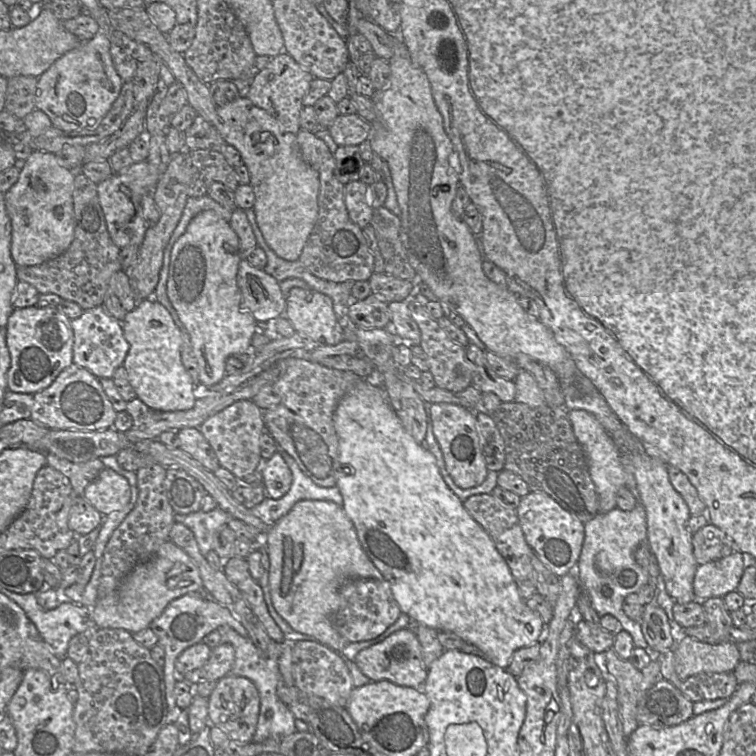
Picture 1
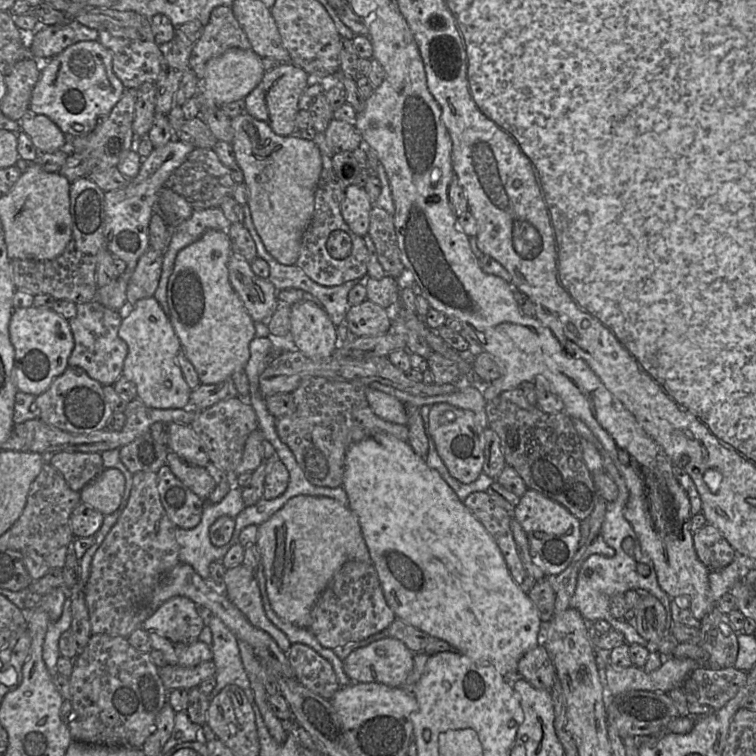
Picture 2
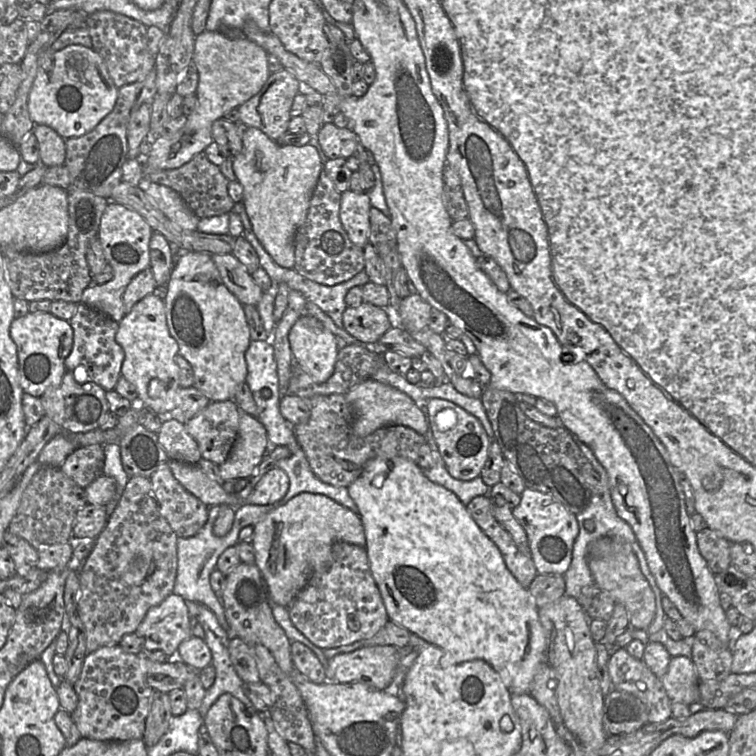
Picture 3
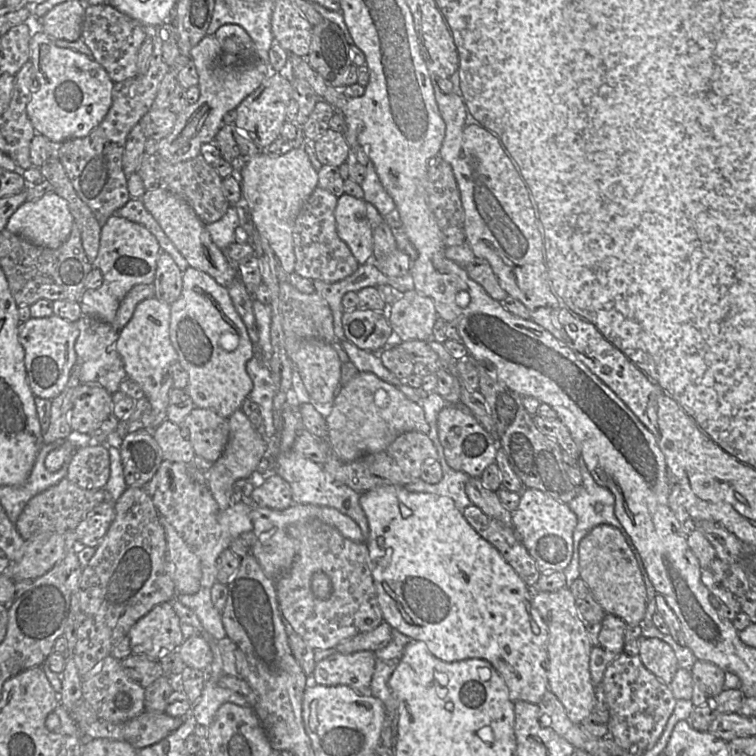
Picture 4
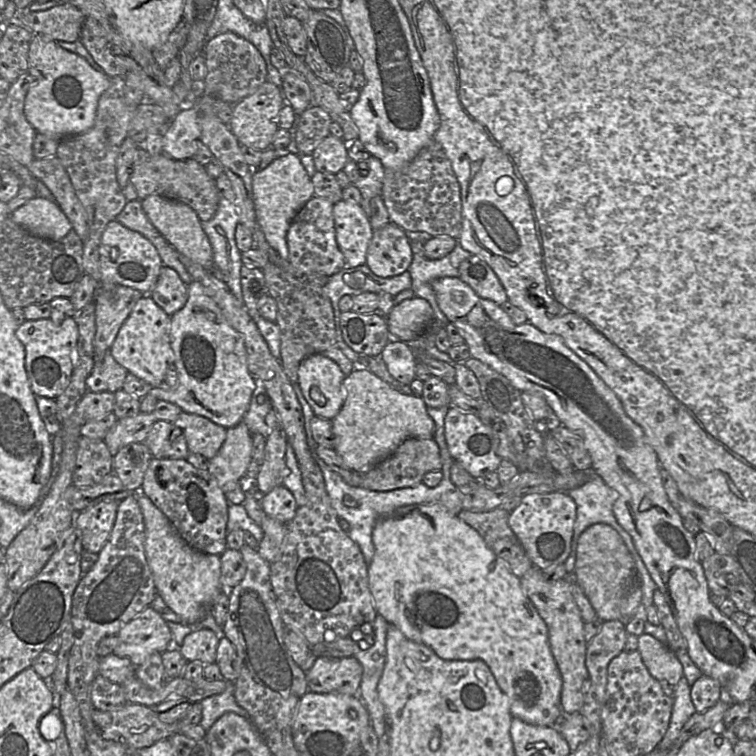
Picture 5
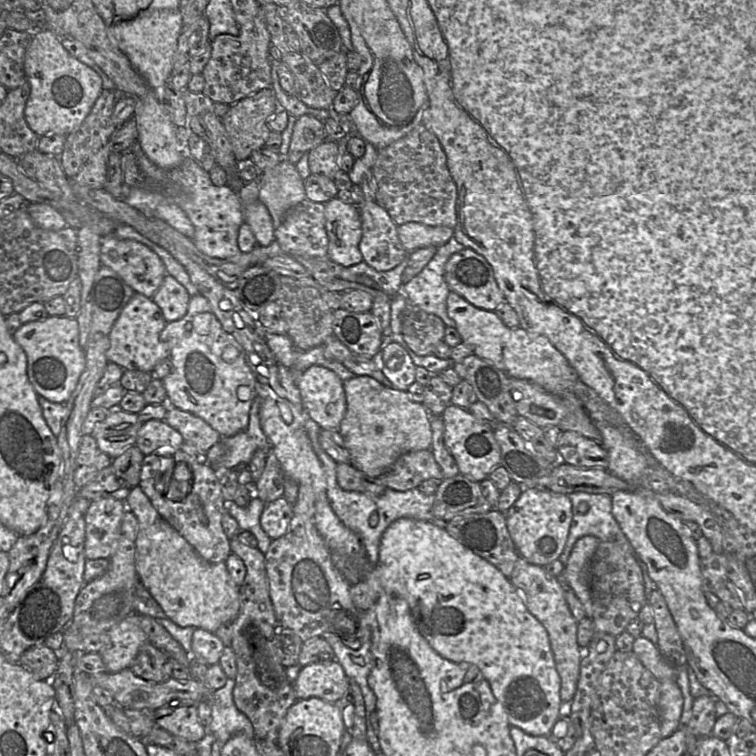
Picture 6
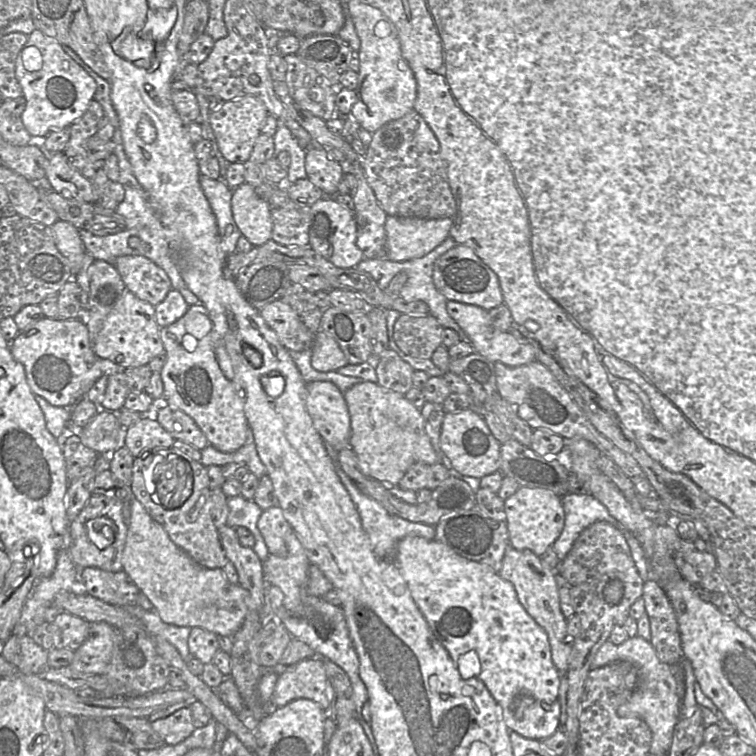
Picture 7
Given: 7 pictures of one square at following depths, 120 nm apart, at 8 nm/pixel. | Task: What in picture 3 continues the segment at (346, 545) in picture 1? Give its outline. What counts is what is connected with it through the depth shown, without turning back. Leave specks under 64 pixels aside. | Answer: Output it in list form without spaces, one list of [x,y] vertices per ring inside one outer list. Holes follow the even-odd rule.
[[[303,492],[273,509],[254,525],[252,546],[269,598],[288,607],[315,571],[325,570],[334,543],[342,541],[366,547],[359,514],[323,495]]]

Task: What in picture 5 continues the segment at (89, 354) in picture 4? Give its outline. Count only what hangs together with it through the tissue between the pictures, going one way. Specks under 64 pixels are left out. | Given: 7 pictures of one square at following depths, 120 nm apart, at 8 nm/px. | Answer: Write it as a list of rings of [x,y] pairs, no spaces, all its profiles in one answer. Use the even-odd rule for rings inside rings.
[[[108,351],[101,361],[95,361],[92,372],[86,379],[87,391],[115,393],[122,389],[127,374],[128,371]]]

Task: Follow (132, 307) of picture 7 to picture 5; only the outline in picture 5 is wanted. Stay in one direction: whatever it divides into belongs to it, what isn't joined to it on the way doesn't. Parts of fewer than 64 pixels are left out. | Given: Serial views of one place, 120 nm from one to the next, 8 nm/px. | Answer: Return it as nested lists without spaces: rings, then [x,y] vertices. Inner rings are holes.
[[[150,295],[140,298],[127,319],[122,324],[118,334],[110,347],[110,353],[115,361],[138,378],[149,383],[152,387],[159,387],[164,383],[166,373],[171,365],[175,365],[175,355],[170,342],[171,316],[158,306]]]

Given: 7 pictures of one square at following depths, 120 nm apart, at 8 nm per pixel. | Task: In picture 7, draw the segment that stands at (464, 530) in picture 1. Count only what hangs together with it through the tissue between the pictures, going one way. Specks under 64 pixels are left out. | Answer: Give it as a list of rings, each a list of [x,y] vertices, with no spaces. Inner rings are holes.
[[[407,536],[399,540],[396,546],[393,562],[399,569],[402,577],[406,581],[411,595],[425,617],[430,629],[435,637],[444,646],[452,660],[458,663],[460,657],[470,651],[475,651],[481,664],[481,672],[478,678],[485,684],[495,701],[502,707],[504,721],[510,731],[514,731],[524,738],[543,741],[551,737],[560,727],[561,703],[559,699],[559,688],[562,675],[552,661],[551,647],[548,635],[536,621],[527,613],[520,603],[513,584],[503,579],[489,566],[477,561],[469,560],[451,549],[446,544],[437,539],[428,540],[420,536]]]

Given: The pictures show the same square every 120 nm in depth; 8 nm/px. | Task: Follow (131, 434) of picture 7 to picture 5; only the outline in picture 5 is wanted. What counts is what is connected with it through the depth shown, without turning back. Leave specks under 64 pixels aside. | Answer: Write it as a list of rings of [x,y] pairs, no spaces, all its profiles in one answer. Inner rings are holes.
[[[164,420],[153,424],[143,443],[156,458],[186,459],[190,453],[182,430]]]

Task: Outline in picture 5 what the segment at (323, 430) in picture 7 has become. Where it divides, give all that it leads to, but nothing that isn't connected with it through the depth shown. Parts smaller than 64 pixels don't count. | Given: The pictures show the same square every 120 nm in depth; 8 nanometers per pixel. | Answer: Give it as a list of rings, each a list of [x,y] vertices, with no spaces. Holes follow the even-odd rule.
[[[322,353],[300,363],[297,382],[315,416],[332,420],[339,413],[345,401],[345,377],[338,364]]]

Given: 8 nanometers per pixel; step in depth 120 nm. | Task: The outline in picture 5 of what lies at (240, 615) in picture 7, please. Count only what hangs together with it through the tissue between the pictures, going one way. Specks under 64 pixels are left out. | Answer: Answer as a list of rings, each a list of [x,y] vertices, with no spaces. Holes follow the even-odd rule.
[[[142,490],[132,494],[143,514],[145,553],[158,595],[186,624],[199,623],[225,589],[221,584],[221,555],[205,554],[193,548]]]

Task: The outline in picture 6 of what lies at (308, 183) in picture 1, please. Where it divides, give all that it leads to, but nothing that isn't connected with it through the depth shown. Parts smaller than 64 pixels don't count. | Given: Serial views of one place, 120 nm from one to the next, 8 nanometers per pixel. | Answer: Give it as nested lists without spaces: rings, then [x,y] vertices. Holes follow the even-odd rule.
[[[286,157],[273,168],[262,172],[258,200],[269,210],[275,229],[287,211],[304,199],[304,180]]]

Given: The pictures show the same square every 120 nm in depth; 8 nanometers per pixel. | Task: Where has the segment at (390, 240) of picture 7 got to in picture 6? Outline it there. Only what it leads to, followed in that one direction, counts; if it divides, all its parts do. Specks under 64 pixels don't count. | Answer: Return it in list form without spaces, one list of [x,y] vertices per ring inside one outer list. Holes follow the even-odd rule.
[[[417,222],[401,224],[397,227],[397,231],[400,242],[408,253],[428,246],[440,247],[454,235],[452,228]]]

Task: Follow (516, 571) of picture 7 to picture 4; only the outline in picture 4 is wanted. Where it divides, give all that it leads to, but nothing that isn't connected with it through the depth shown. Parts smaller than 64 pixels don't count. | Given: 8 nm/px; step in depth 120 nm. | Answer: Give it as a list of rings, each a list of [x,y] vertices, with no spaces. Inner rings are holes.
[[[569,587],[539,592],[531,589],[531,604],[548,627],[549,689],[562,703],[569,719],[581,724],[595,709],[595,687],[590,674],[592,644]]]

